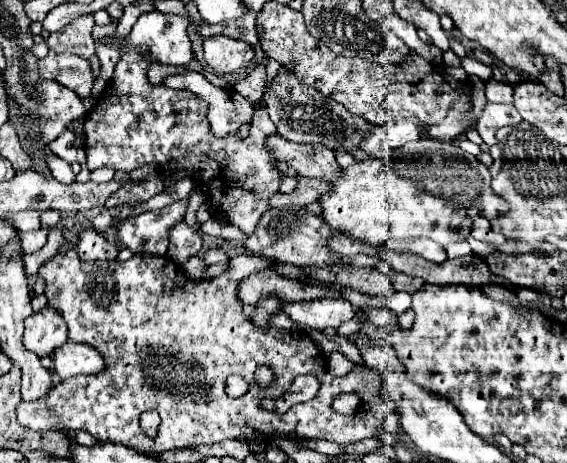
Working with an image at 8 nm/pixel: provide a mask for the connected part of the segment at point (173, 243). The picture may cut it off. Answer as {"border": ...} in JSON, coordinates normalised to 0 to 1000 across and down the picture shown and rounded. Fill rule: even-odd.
{"border":[[[317,479],[300,497],[300,536],[296,536],[296,553],[310,566],[310,570],[325,570],[332,566],[339,553],[346,553],[356,536],[356,510],[339,497],[332,484]]]}

